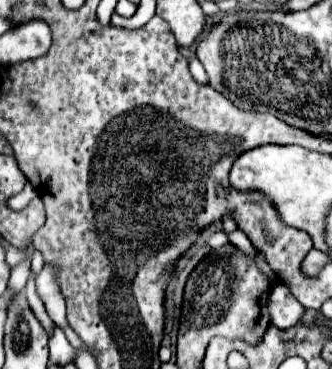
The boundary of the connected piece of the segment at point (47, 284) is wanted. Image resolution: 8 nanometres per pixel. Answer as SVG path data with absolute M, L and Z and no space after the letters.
M49 263L43 265L41 273L37 275L37 293L39 293L41 301L43 301L49 317L53 319L55 325L59 325L63 329L63 333L69 339L69 343L73 347L83 347L83 349L91 351L87 345L83 345L83 341L77 337L77 333L67 323L67 317L65 317L65 299L61 295L59 285L57 285L55 273L57 273L57 267L55 265L49 265Z

